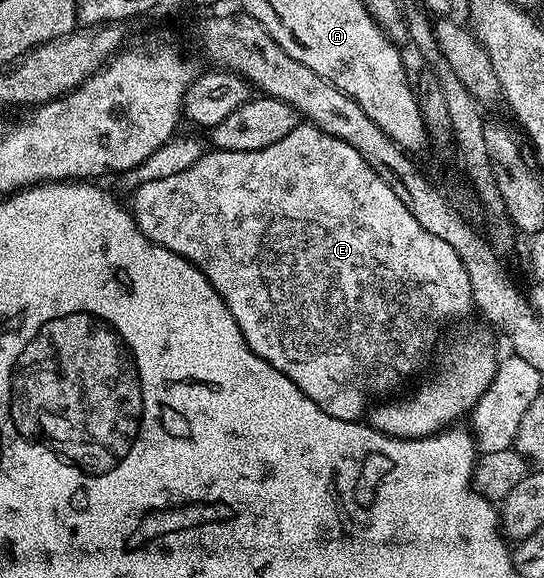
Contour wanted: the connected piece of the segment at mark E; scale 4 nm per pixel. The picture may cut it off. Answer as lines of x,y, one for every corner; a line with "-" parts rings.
306,122
300,123
293,134
285,134
281,142
265,146
265,150
206,151
202,158
193,162
193,166
189,166
189,170
181,170
181,174
173,174
170,178
145,182
134,189
133,196
133,215
139,229
155,244
173,250
173,254
200,268
205,278
209,278
213,290
221,294
225,306
229,306
233,318
237,318
249,348
265,358
273,370
281,370
289,382
313,398
313,402
317,402
325,414
333,414
333,418
362,421
373,402
386,397
383,395
390,388
405,383
422,366
423,359
431,352
431,344
438,342
447,320
457,320
473,310
469,274
465,274
465,266
457,250
453,250
449,242
437,238
437,234
429,234
429,230
425,230
425,226
421,226
421,222
417,222
417,218
405,210
405,202
393,194
389,182
385,182
385,178
381,178
381,174
377,174
377,170
373,170
373,166
369,166
369,162
365,162
365,158
361,158
353,146
349,146
349,142
325,134
320,128

